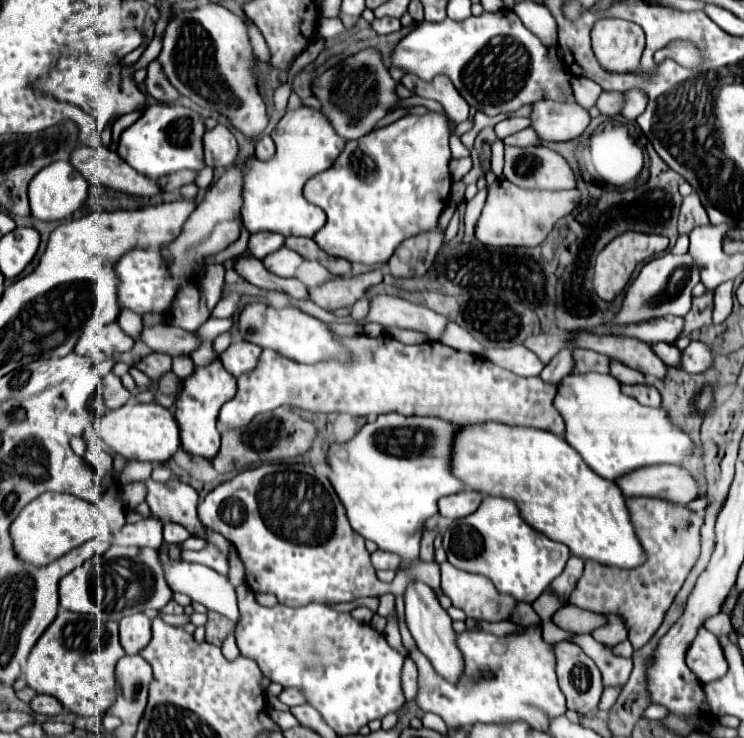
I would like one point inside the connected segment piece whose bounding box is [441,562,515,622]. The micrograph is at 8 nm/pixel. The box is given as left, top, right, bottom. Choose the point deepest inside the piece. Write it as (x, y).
(475, 595)

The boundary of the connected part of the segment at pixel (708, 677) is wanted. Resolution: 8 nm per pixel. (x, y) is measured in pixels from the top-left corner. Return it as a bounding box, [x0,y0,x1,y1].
[687,628,727,684]

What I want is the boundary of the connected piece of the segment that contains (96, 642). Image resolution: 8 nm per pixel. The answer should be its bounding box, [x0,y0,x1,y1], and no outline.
[23,608,125,716]

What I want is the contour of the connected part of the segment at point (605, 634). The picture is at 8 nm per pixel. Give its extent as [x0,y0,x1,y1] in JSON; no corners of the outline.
[591,616,627,646]

